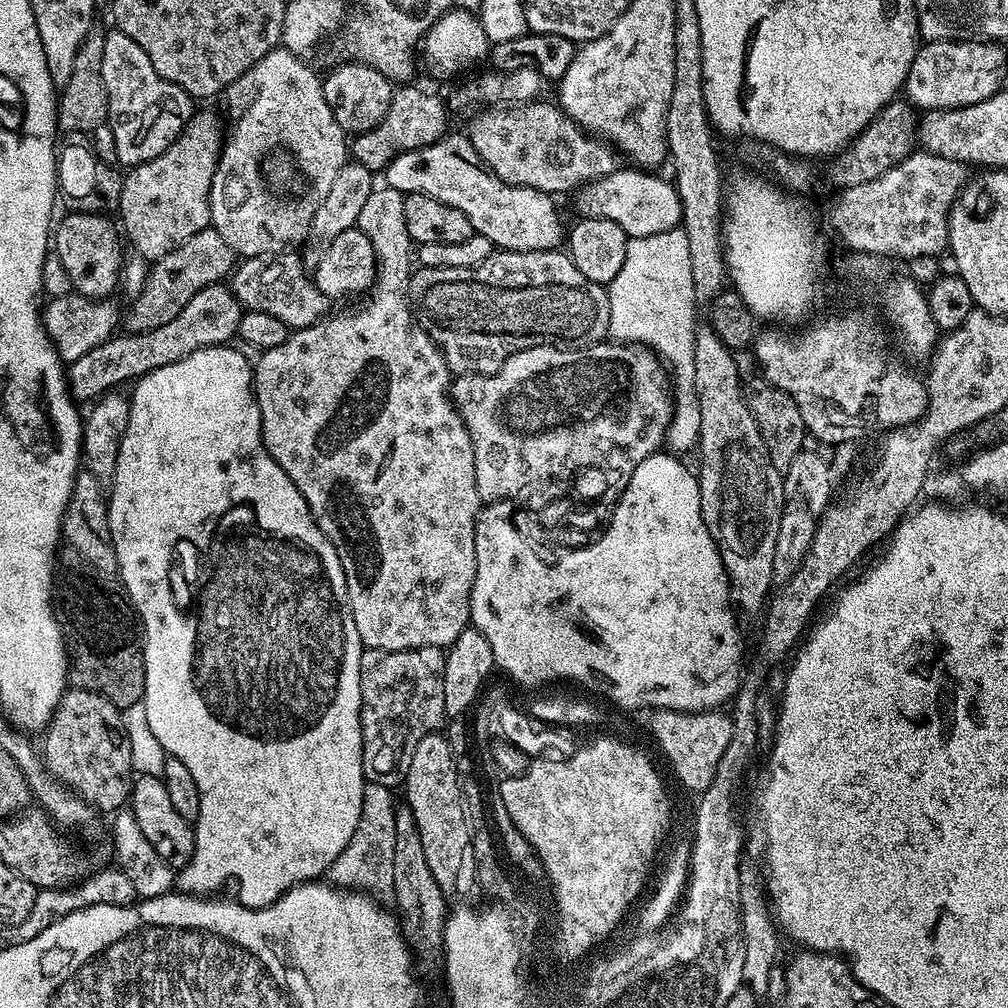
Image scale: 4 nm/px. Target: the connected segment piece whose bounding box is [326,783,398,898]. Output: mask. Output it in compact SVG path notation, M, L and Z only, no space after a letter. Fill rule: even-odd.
M369 783L365 787L362 814L354 836L326 873L335 887L359 890L373 898L389 895L394 882L394 814L398 807L397 801L392 801L392 795L393 789L381 784Z

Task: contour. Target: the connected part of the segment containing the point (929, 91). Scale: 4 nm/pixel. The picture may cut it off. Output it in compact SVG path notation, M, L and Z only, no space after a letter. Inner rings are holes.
M954 38L927 41L917 47L916 54L912 59L910 70L905 80L905 97L913 107L923 111L963 108L966 105L974 105L978 101L985 101L986 98L992 97L999 91L1000 74L998 70L1002 69L1006 62L1004 52L1005 49L1001 45L989 41L958 41Z

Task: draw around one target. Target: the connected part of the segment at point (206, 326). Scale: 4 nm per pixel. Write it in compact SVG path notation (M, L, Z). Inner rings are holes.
M225 283L211 284L208 287L203 287L202 290L194 294L190 298L186 306L178 312L177 317L172 318L170 322L166 322L163 326L155 327L154 330L125 333L113 335L106 342L99 344L94 349L82 354L82 357L73 360L69 363L66 370L66 379L68 382L69 395L77 403L89 403L100 398L100 396L109 393L116 384L120 384L126 380L133 381L140 379L146 373L153 372L156 369L161 369L162 366L172 365L176 361L180 361L184 357L188 357L190 353L197 352L198 349L221 347L239 333L239 327L244 310L240 307L236 297L231 289Z

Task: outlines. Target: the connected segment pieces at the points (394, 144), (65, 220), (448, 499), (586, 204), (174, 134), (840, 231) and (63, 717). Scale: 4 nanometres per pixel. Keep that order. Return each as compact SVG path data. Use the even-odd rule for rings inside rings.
M400 86L393 91L390 98L390 110L386 110L386 118L382 118L382 122L378 122L374 130L361 132L351 141L351 159L366 166L366 170L370 170L373 174L383 173L388 163L398 154L422 146L430 146L436 140L444 139L449 131L450 113L445 101L441 97L439 100L432 92L408 87L412 86Z
M69 211L67 213L68 216L64 216L58 223L55 225L54 228L54 250L58 254L58 258L62 258L62 266L66 270L66 274L70 274L70 282L72 283L72 290L73 293L77 296L85 296L87 300L106 300L109 299L113 295L112 291L117 291L118 285L120 284L120 276L121 276L121 265L122 265L122 255L120 256L120 240L122 244L122 236L121 233L118 231L117 225L115 223L112 224L107 215L98 213L98 212L73 212Z
M376 186L376 187L373 187L373 189L372 189L372 193L371 193L371 194L370 194L370 198L366 198L366 202L365 202L365 204L364 204L364 205L362 205L362 214L358 214L358 222L357 222L357 223L356 223L356 227L357 227L357 228L360 228L360 229L361 229L361 230L362 230L362 234L366 234L366 238L368 238L368 239L369 239L369 240L370 240L370 246L374 246L374 254L375 254L375 255L376 255L376 263L377 263L377 265L376 265L376 279L375 279L375 281L374 281L374 287L373 287L373 288L372 288L372 289L371 289L371 292L370 292L370 297L371 297L371 296L372 296L372 301L370 301L370 302L369 302L369 304L368 304L368 305L366 305L366 306L365 306L365 308L360 308L360 309L358 309L358 310L357 310L357 312L348 312L348 313L346 313L346 314L345 314L345 316L332 316L332 315L329 315L329 316L328 316L328 317L327 317L327 318L324 318L324 319L321 319L321 321L320 321L320 323L319 323L319 324L311 324L311 325L310 325L310 327L308 327L308 328L297 328L297 329L295 329L295 331L293 331L293 332L292 332L292 333L291 333L291 334L290 334L290 335L289 335L289 336L288 336L288 337L287 337L287 338L286 338L286 342L282 342L282 346L274 346L274 347L273 347L273 348L266 348L266 349L263 349L263 351L261 351L261 352L260 352L260 353L259 353L259 356L260 356L260 361L258 361L258 362L257 362L257 361L255 361L255 364L254 364L254 391L255 391L255 393L256 393L256 401L257 401L257 402L258 402L258 410L259 410L259 411L260 411L260 417L261 417L261 418L262 418L262 438L263 438L263 439L264 439L264 445L265 445L265 446L266 446L266 450L267 450L267 451L268 451L268 453L270 453L270 455L271 455L271 456L272 456L272 457L273 457L273 458L274 458L274 462L278 462L278 466L282 466L282 470L286 470L286 474L287 474L287 475L288 475L288 477L289 477L289 478L290 478L290 482L294 482L294 486L298 486L298 490L299 490L299 491L300 491L300 493L301 493L301 494L302 494L302 498L306 498L306 502L307 502L307 503L308 503L308 509L309 509L309 510L310 510L310 514L311 514L311 515L312 515L312 516L313 516L313 517L314 517L314 519L315 519L315 520L316 520L316 525L317 525L317 526L318 526L318 527L319 527L319 528L320 528L320 529L321 529L321 530L322 530L322 534L326 534L326 538L327 538L327 539L328 539L328 541L329 541L329 542L330 542L330 543L332 543L332 545L333 545L333 546L334 546L334 550L335 550L335 551L336 551L336 553L337 553L337 554L338 554L338 562L339 562L339 563L340 563L340 565L341 565L341 566L342 566L342 570L343 570L343 571L344 571L344 577L345 577L345 578L346 578L346 590L347 590L347 591L348 591L348 605L349 605L349 606L350 606L350 610L351 610L351 611L352 611L352 617L353 617L353 618L354 618L354 626L355 626L355 627L356 627L356 629L357 629L357 630L358 630L358 638L359 638L359 639L360 639L360 643L361 643L361 645L363 645L363 647L364 647L364 648L373 648L373 649L374 649L374 650L386 650L386 651L387 651L387 652L393 652L393 651L394 651L394 650L410 650L410 649L411 649L411 648L442 648L442 649L447 649L447 647L448 647L448 645L449 645L449 644L452 644L452 643L454 643L454 642L455 642L455 641L456 641L456 639L457 639L457 638L458 638L458 634L462 634L462 630L466 630L466 629L467 629L467 628L469 628L469 627L470 627L470 621L471 621L471 619L472 619L472 611L471 611L471 610L470 610L470 602L471 602L471 601L472 601L472 587L473 587L473 586L474 586L474 582L475 582L475 581L476 581L476 555L475 555L475 554L474 554L474 534L475 534L475 533L476 533L476 518L477 518L477 516L479 516L479 515L480 515L480 509L481 509L481 507L482 507L482 501L481 501L481 498L480 498L480 495L479 495L479 494L478 494L478 486L477 486L477 485L476 485L476 479L475 479L475 478L474 478L474 446L473 446L473 445L472 445L472 443L471 443L471 442L470 442L470 434L469 434L469 433L468 433L468 431L467 431L467 430L466 430L466 426L465 426L465 425L464 425L464 423L463 423L463 422L462 422L462 418L461 418L461 417L460 417L460 412L459 412L459 410L458 410L458 409L456 409L456 405L455 405L455 404L453 404L453 403L452 403L452 398L451 398L451 395L450 395L450 369L449 369L449 367L448 367L448 364L447 364L447 363L446 363L446 361L445 361L445 360L444 360L444 353L443 353L443 352L441 352L441 350L440 350L440 347L438 347L438 345L437 345L437 344L436 344L436 343L434 343L434 342L433 342L433 340L431 340L431 338L429 338L429 336L428 336L428 335L427 335L427 334L426 334L426 330L422 330L422 326L421 326L421 325L420 325L420 324L417 324L417 323L416 323L416 318L415 318L415 315L414 315L414 304L413 304L413 301L412 301L412 300L411 300L411 299L410 299L410 281L411 281L411 279L412 279L412 277L413 277L413 275L414 275L414 245L413 245L413 242L412 242L412 239L411 239L411 238L410 238L410 234L409 234L409 233L408 233L408 231L407 231L407 230L406 230L406 206L405 206L405 205L404 205L404 198L405 198L405 193L403 193L403 192L399 192L399 191L398 191L398 190L394 190L394 189L393 189L393 188L389 188L389 187L387 187L387 186L381 186L381 188L380 188L380 186Z
M621 167L597 180L590 180L575 193L576 208L585 216L606 218L618 222L629 238L662 234L681 223L680 195L671 179L663 180L648 170Z
M112 30L112 33L109 31L104 37L102 77L109 95L107 124L110 130L114 130L114 150L118 150L118 161L121 165L144 164L161 156L180 137L180 133L194 115L193 97L189 96L186 90L182 90L182 86L174 86L174 82L162 78L162 74L158 74L158 70L150 66L150 58L146 58L142 46L138 46L134 38L122 34L119 30Z
M914 150L902 162L888 168L886 174L862 186L850 186L839 193L836 204L828 208L828 224L832 232L849 248L849 253L864 253L875 258L904 256L905 261L915 256L939 257L948 247L948 214L952 203L969 179L970 172L957 160L942 158L932 152Z
M69 687L58 702L51 722L42 733L42 763L53 778L77 792L86 803L101 813L115 813L129 803L134 773L130 762L130 738L126 738L121 709L116 708L105 696L87 692L84 688Z

